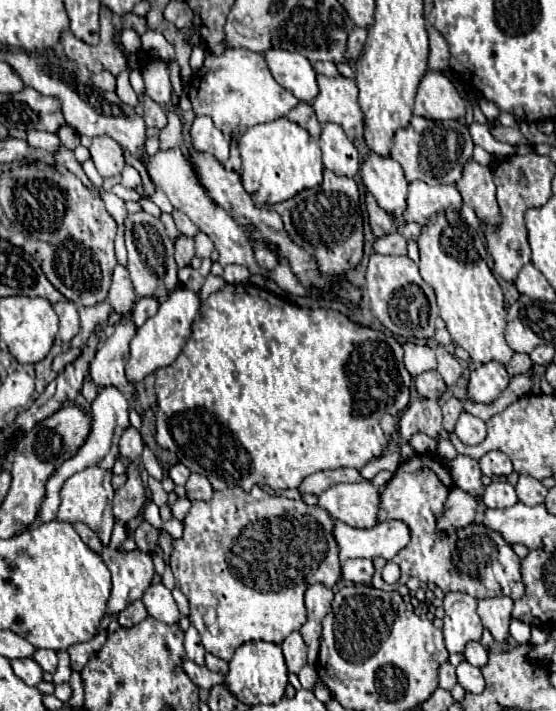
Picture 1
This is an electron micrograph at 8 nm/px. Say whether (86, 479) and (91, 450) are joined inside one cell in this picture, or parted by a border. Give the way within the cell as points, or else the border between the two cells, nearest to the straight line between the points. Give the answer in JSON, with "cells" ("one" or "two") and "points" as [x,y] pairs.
{"cells":"two","points":[[56,519],[57,510],[60,506],[60,491],[67,478],[91,466],[103,468],[104,471],[112,473]]}

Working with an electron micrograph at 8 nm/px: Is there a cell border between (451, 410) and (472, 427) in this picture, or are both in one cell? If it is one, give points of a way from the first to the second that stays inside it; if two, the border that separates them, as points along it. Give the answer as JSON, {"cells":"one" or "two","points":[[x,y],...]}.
{"cells":"two","points":[[454,433],[457,420],[464,411]]}

